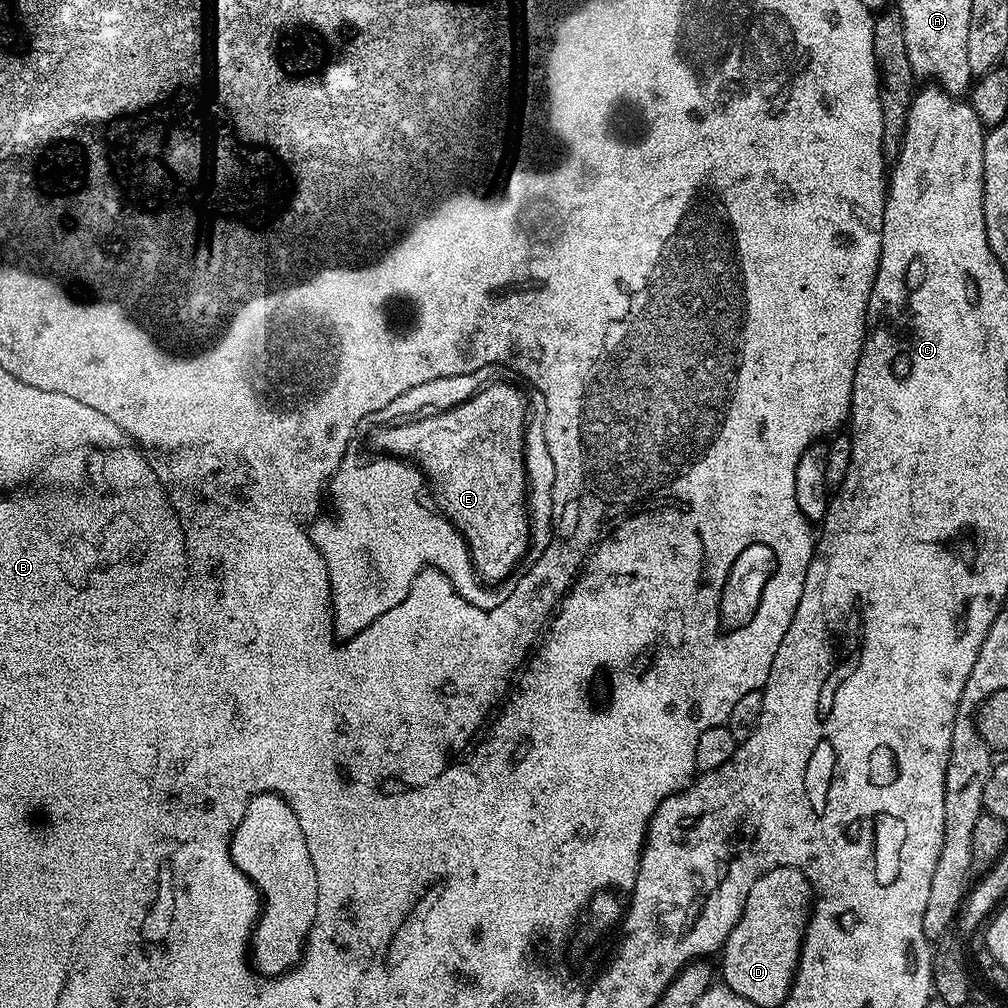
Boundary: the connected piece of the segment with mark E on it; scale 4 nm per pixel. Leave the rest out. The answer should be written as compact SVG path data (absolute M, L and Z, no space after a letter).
M492 388L492 392L476 396L474 402L433 411L433 416L421 415L407 422L382 426L379 440L372 446L378 452L389 448L414 456L428 468L440 504L468 532L472 552L476 552L476 564L480 564L484 576L511 577L515 564L525 559L520 548L530 547L521 406L519 388L512 392L508 388Z

